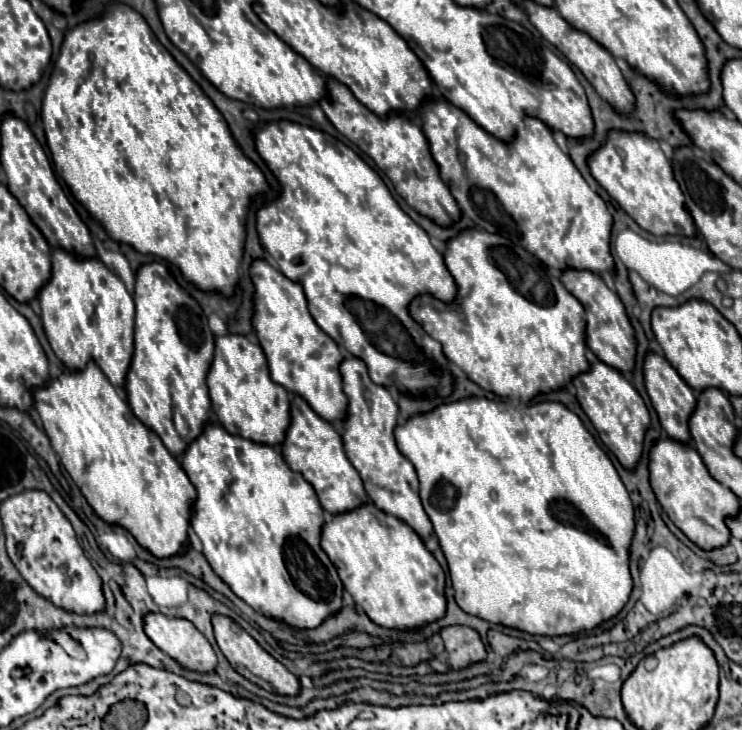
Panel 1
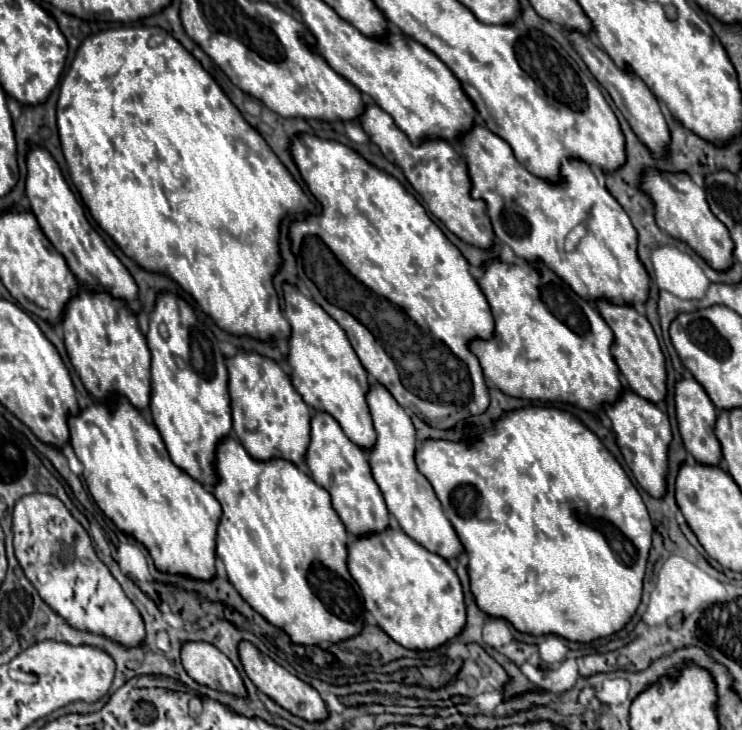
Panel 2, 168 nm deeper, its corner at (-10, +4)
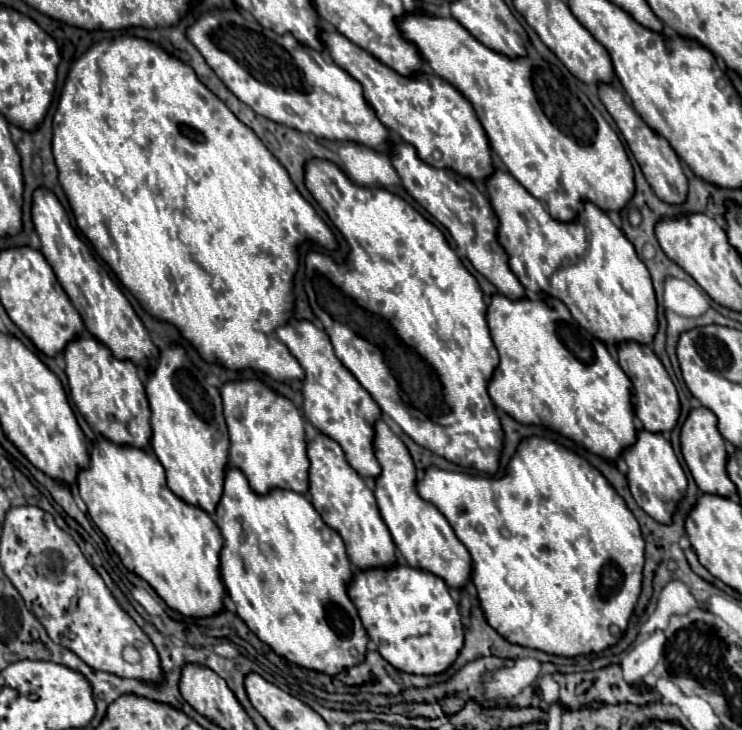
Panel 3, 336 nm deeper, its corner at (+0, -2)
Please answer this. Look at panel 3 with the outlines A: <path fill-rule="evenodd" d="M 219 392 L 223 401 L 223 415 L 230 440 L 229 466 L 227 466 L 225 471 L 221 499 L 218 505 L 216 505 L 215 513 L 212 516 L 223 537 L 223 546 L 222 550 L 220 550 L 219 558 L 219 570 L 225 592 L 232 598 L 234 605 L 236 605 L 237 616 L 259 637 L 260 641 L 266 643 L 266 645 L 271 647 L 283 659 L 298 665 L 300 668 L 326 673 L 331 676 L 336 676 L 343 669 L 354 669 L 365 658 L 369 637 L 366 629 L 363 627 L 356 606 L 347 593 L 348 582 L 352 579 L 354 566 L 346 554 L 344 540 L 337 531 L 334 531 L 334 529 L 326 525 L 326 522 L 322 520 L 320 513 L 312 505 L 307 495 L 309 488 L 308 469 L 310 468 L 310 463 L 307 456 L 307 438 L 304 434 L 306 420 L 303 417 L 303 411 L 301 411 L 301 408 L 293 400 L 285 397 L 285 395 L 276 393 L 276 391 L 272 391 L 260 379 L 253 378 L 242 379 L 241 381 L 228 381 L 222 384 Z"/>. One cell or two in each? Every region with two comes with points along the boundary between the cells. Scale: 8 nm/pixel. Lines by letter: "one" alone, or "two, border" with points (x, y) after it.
A: two, border (229, 466), (235, 466), (259, 493), (281, 487), (306, 494)

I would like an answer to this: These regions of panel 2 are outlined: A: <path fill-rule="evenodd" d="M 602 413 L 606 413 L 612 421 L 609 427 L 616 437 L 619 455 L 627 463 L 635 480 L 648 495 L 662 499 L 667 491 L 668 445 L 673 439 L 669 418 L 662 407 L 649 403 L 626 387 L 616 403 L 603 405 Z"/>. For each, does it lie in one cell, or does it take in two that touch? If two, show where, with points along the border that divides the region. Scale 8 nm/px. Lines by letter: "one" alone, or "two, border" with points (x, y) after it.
A: one

